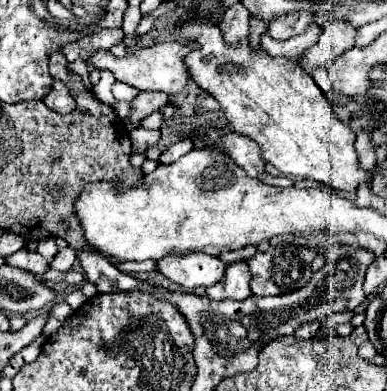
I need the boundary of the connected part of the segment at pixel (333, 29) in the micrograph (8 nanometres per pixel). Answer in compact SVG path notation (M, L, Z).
M332 19L322 27L320 39L318 43L304 53L300 67L304 67L308 73L316 67L316 65L328 65L332 63L336 57L340 57L344 51L354 47L354 39L356 39L356 27L344 23L344 19Z

